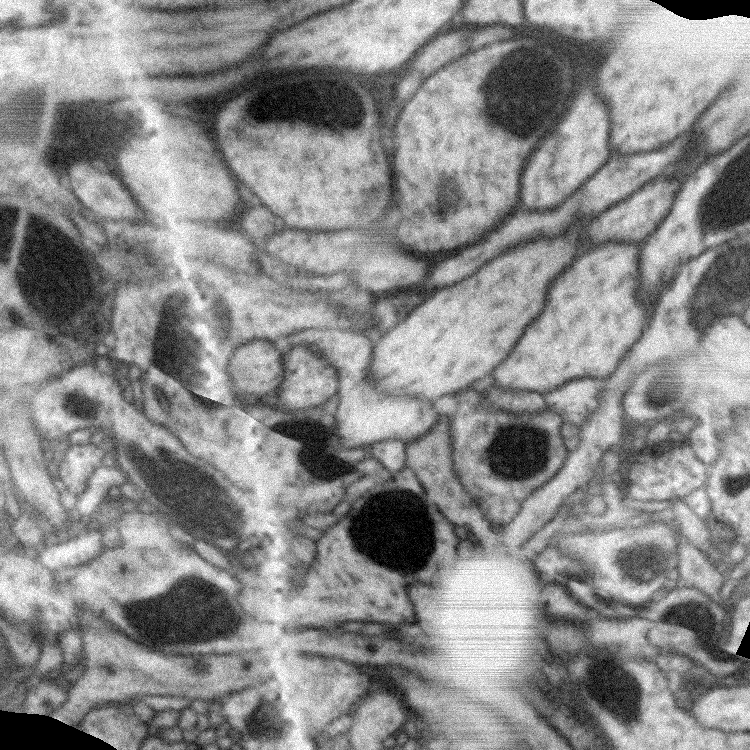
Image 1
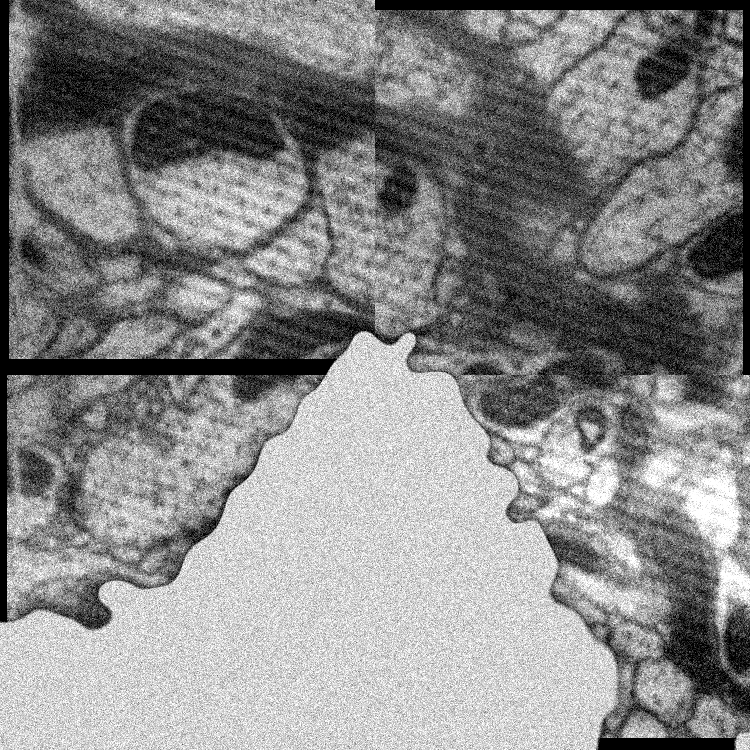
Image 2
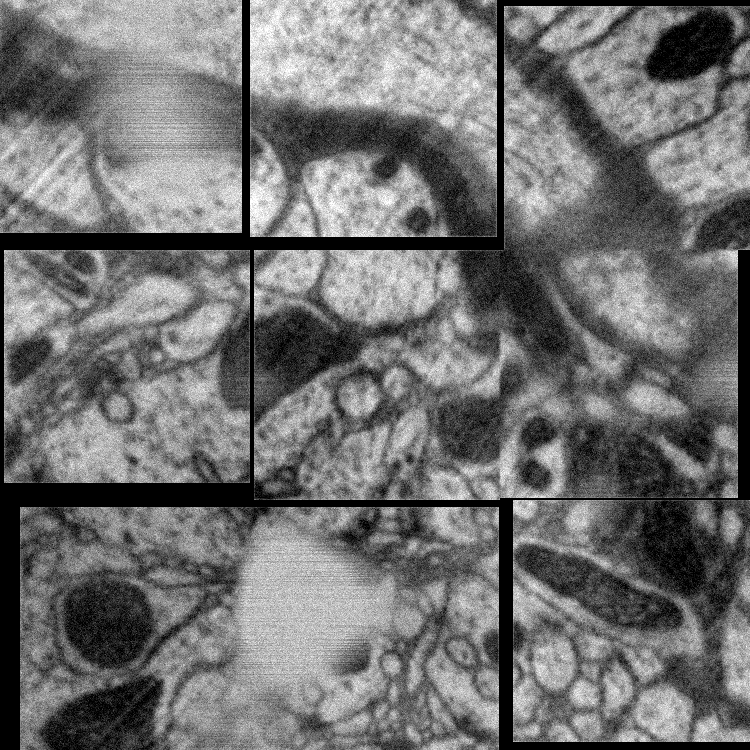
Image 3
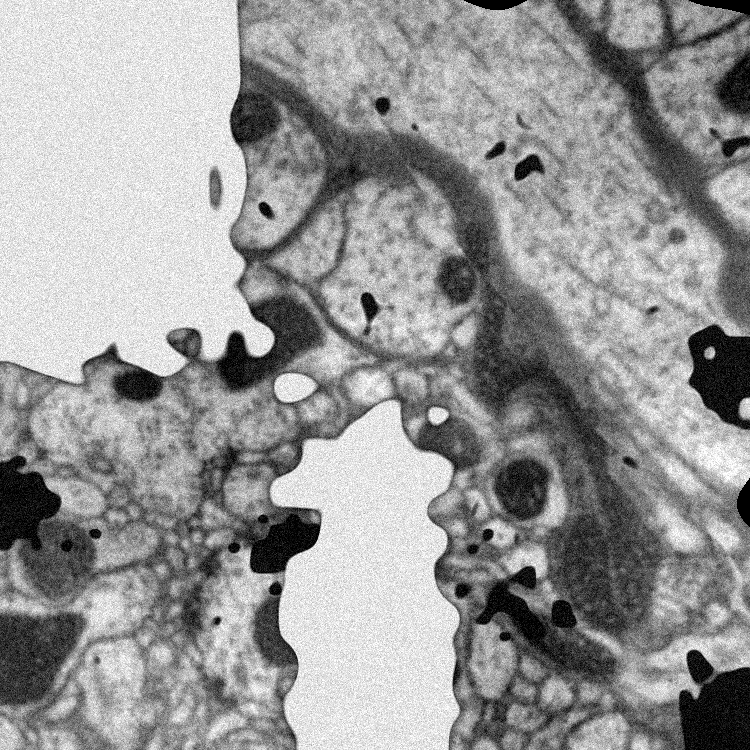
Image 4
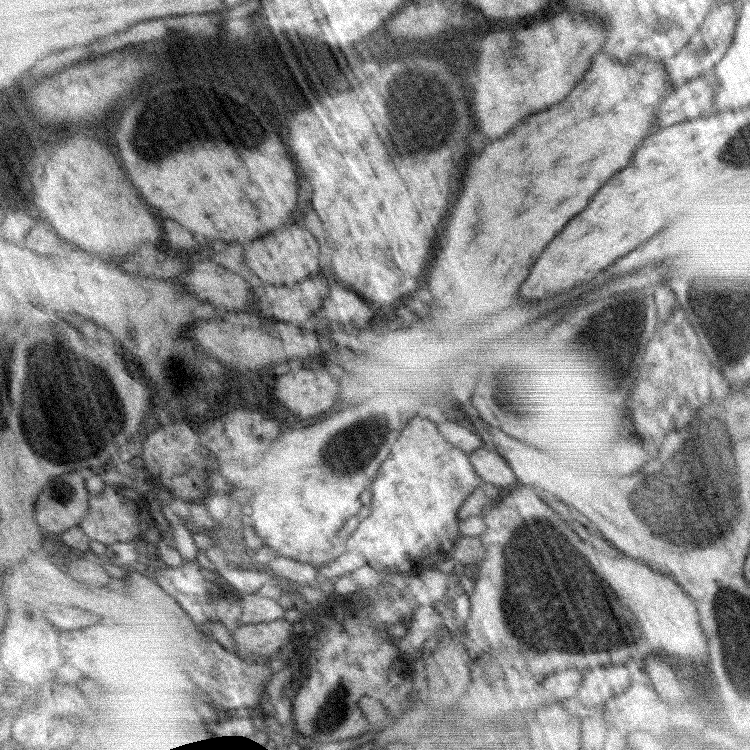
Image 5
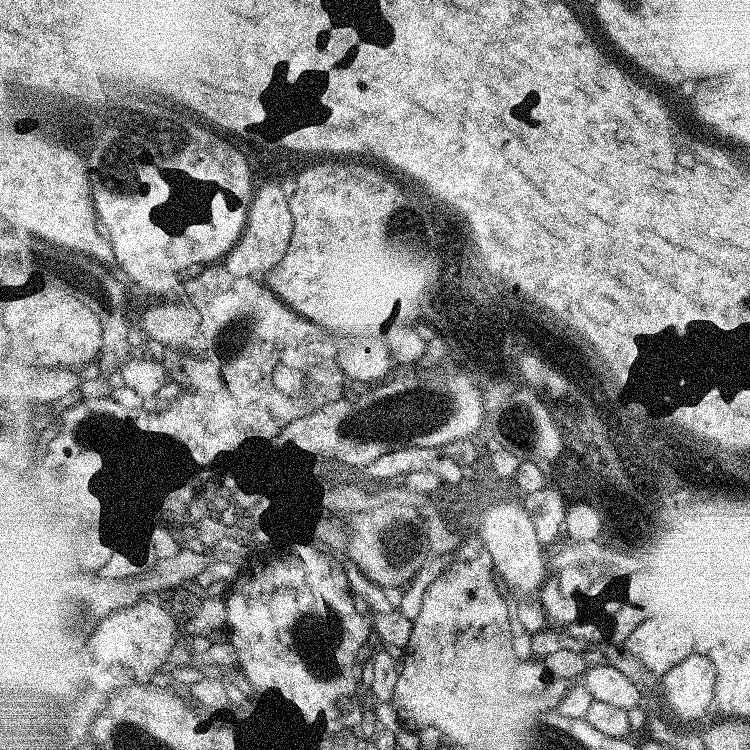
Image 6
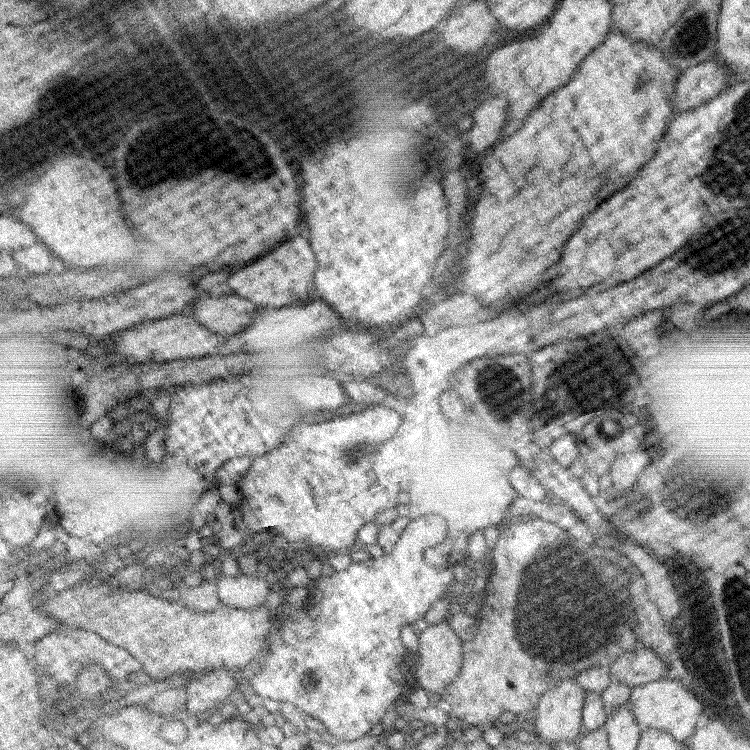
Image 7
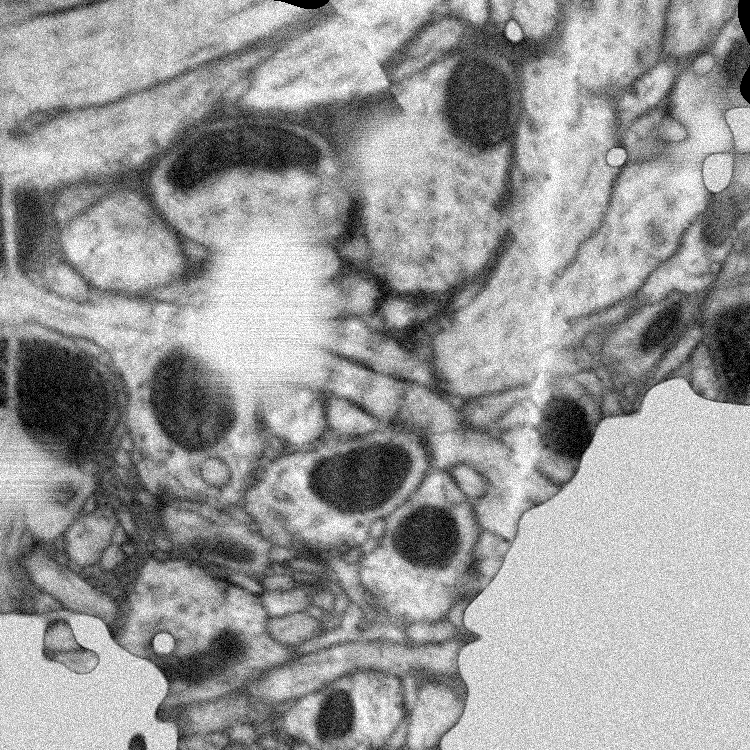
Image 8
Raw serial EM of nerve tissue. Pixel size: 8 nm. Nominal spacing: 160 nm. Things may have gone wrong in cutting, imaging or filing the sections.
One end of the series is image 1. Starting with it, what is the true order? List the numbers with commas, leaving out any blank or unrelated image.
1, 8, 5, 7, 2, 3, 4, 6

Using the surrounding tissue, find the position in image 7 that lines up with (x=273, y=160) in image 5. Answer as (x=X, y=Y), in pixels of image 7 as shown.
(x=287, y=183)

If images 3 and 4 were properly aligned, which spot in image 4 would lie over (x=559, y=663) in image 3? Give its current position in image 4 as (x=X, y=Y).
(x=501, y=700)

